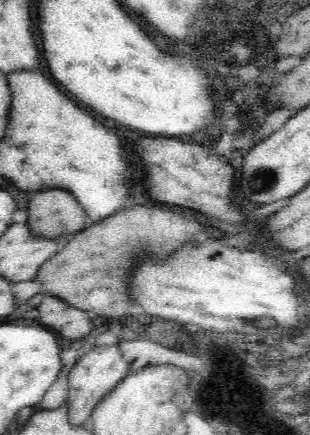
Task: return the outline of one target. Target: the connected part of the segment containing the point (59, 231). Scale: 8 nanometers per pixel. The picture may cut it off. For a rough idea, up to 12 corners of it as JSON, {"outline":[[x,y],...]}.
{"outline":[[64,188],[32,193],[33,235],[73,236],[89,224]]}

